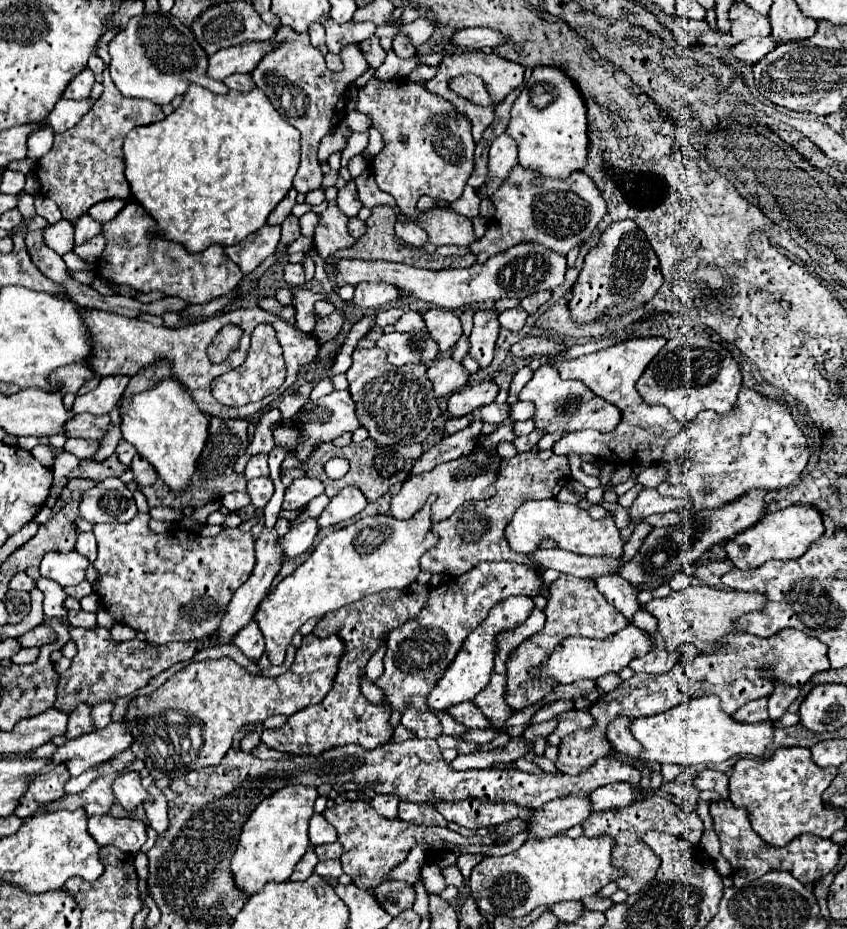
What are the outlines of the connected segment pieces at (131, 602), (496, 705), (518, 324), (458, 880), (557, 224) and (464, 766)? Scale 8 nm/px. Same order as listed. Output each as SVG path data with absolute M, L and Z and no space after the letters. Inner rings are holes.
M137 514L125 524L97 524L93 528L99 542L99 556L95 560L95 568L99 570L97 594L101 596L105 610L115 618L115 622L145 632L147 642L151 644L209 638L219 628L235 590L251 576L255 566L253 534L241 532L239 528L223 528L213 538L203 538L197 532L191 534L181 528L173 530L173 534L155 534L149 530L147 522L149 514Z
M497 672L491 674L491 682L473 698L473 702L495 726L501 726L513 714L505 702L505 676Z
M517 306L517 308L511 308L511 310L505 310L499 314L499 322L501 322L501 328L505 330L511 330L511 332L519 332L525 324L525 318L527 318L527 312Z
M457 866L445 868L445 870L443 870L443 876L445 876L445 882L447 882L449 886L455 886L455 888L459 888L459 886L465 882L465 878L461 876L461 872L459 872Z
M519 164L507 176L505 186L495 190L495 198L491 198L491 202L495 206L491 226L481 240L469 246L473 254L485 252L495 256L521 242L539 242L559 254L567 254L593 234L607 212L603 196L587 174L575 172L565 180L543 178L533 170L523 170Z
M475 752L475 754L459 754L451 762L453 770L477 770L477 768L491 768L489 752Z

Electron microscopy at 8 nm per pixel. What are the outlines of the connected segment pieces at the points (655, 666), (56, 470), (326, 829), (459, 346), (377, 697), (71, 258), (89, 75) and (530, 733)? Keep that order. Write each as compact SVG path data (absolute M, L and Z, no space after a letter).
M653 648L649 654L635 658L629 662L633 672L647 672L647 674L665 674L677 664L677 652L667 652L663 648Z
M61 452L55 460L55 466L53 466L53 474L55 474L55 480L53 480L53 486L57 488L57 492L61 494L61 490L67 486L67 476L73 468L79 466L81 460L77 460L73 454L69 452Z
M313 814L311 822L309 822L309 842L311 848L319 846L319 844L329 844L337 840L337 830L321 816L321 814Z
M461 336L461 338L459 338L459 342L455 344L455 350L453 350L453 360L461 362L461 360L467 356L467 352L469 352L469 338L467 338L467 336Z
M364 671L360 673L360 686L362 694L373 704L382 703L386 696L383 690L377 688L373 683L369 682L366 678Z
M73 252L65 254L63 260L65 260L65 264L67 264L67 270L71 270L71 272L75 272L75 270L89 270L89 268L91 268L87 262L83 262L81 258L77 258Z
M85 68L81 74L77 74L69 82L63 98L69 98L69 100L85 100L89 96L93 84L95 84L95 76L93 76L93 72L89 68Z
M557 718L549 720L549 722L543 722L543 724L533 724L533 726L527 728L527 732L525 732L523 736L527 738L529 744L533 744L535 736L543 736L543 738L547 738L547 734L551 734L551 730L555 730L555 726L557 726Z

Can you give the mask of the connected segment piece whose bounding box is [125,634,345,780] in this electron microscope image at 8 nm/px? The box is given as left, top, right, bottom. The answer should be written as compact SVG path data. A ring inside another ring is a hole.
M307 634L291 670L277 678L253 676L231 658L187 664L153 694L135 696L129 702L125 720L131 726L131 734L135 734L131 746L135 760L143 760L155 780L163 776L177 778L185 772L219 764L241 726L249 722L261 724L275 714L291 716L311 704L319 704L333 686L343 648L345 644L335 634L325 640Z

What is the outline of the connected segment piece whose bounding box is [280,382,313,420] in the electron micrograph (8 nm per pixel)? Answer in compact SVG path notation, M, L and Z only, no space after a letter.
M312 383L303 384L296 393L287 394L281 402L280 411L284 420L290 420L303 406L303 402L309 400L309 392L313 390Z

